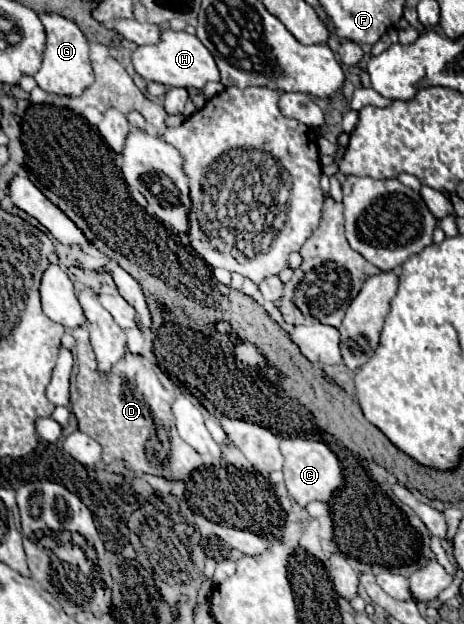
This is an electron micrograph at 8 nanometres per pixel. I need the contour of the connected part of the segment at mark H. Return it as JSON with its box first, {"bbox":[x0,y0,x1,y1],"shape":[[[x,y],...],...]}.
{"bbox":[132,28,220,90],"shape":[[[162,28],[160,34],[160,42],[156,42],[154,46],[138,46],[132,52],[132,64],[134,70],[148,82],[160,82],[164,86],[184,86],[184,88],[198,88],[202,90],[206,86],[206,82],[220,80],[216,62],[212,58],[212,54],[204,48],[204,44],[188,34],[188,32],[176,32],[172,28]]]}

